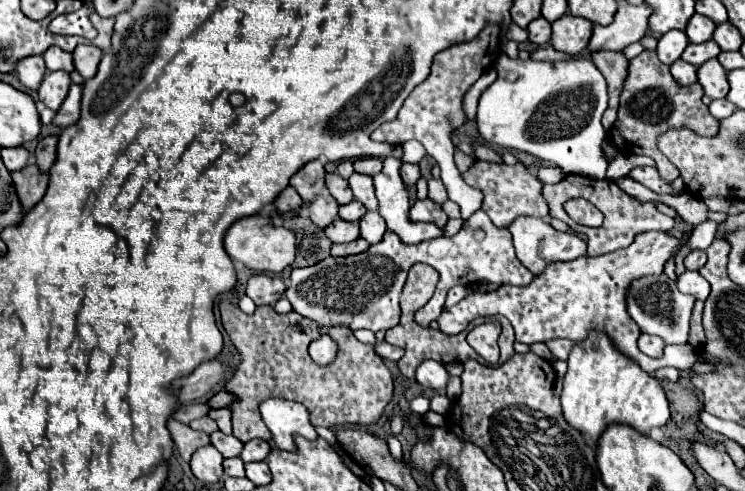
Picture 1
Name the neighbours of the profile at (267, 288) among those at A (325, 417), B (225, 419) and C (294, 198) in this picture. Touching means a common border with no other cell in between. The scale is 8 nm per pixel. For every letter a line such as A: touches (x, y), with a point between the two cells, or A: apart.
A: touches (264, 305)
B: apart
C: apart

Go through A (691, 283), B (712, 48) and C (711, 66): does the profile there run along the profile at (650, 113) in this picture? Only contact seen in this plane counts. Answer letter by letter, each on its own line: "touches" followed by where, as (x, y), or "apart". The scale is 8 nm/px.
A: apart
B: touches (688, 62)
C: touches (699, 82)

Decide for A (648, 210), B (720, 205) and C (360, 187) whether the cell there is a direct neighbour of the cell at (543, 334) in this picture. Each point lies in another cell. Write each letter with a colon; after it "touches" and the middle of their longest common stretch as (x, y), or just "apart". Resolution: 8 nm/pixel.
A: touches (628, 245)
B: touches (720, 211)
C: apart

